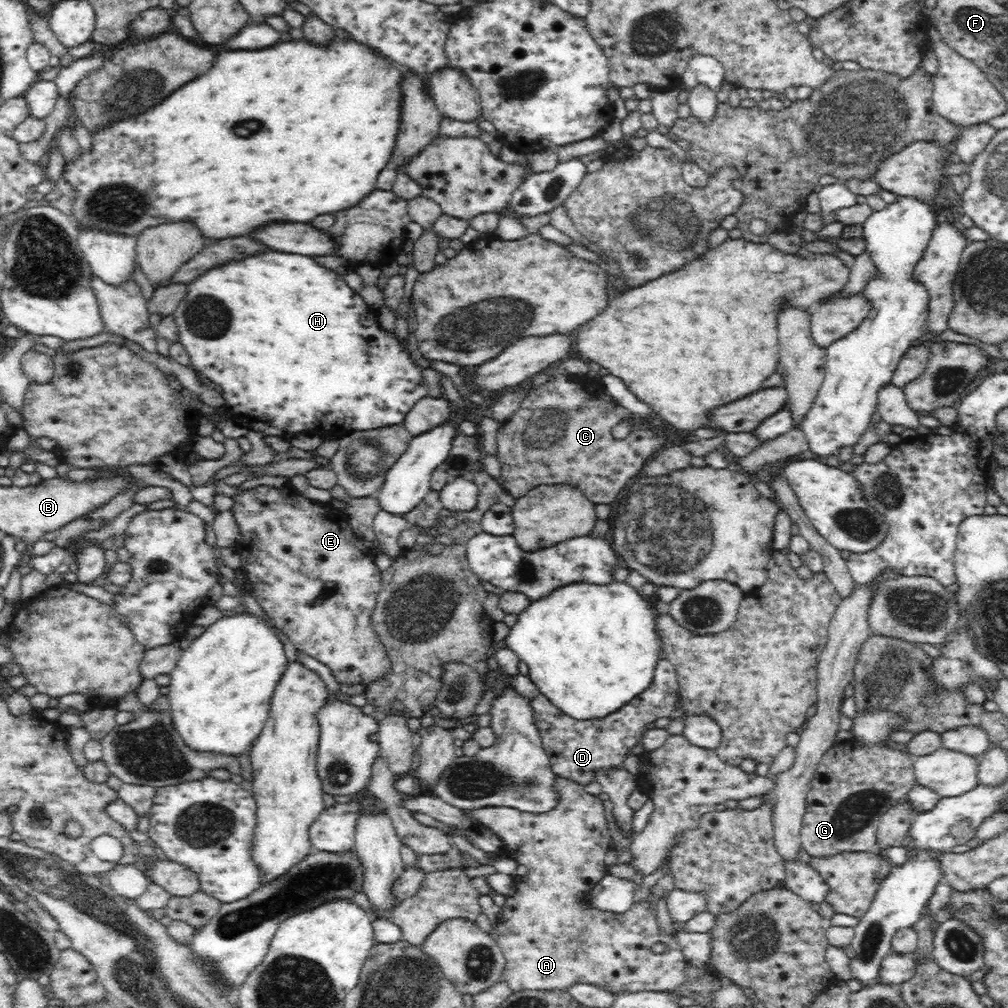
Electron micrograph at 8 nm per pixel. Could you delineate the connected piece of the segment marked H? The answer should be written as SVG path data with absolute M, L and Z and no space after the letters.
M264 252L258 256L248 256L244 260L228 262L224 266L210 267L186 285L186 295L178 303L172 314L178 329L180 344L188 353L189 365L200 372L204 378L220 387L227 401L224 410L227 418L242 424L260 434L272 435L272 438L289 440L300 432L313 433L322 437L340 435L348 431L376 430L385 426L402 425L407 412L420 400L428 397L426 387L422 385L422 370L411 357L406 341L400 341L396 335L382 331L378 325L376 310L370 308L340 274L318 266L312 258L302 254L284 254L284 252Z

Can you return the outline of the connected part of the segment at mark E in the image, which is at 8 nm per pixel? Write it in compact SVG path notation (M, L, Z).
M286 483L280 488L261 485L248 490L242 490L240 494L236 494L233 499L234 502L231 508L232 515L234 515L236 523L238 523L240 533L242 533L242 540L239 542L241 545L240 550L242 555L246 556L245 559L248 560L248 564L246 564L248 585L257 603L263 608L271 622L286 634L297 651L314 658L316 662L328 666L330 671L332 671L332 675L336 678L336 681L346 687L347 683L368 684L384 677L384 674L386 674L390 668L389 657L385 651L385 647L381 645L376 631L371 627L371 614L376 606L379 592L382 590L381 584L383 582L381 571L375 566L375 556L371 553L369 548L363 544L363 540L355 535L351 524L346 522L344 518L330 518L330 516L322 516L322 514L308 514L308 512L304 510L304 506L312 506L312 500L304 498L290 483Z

